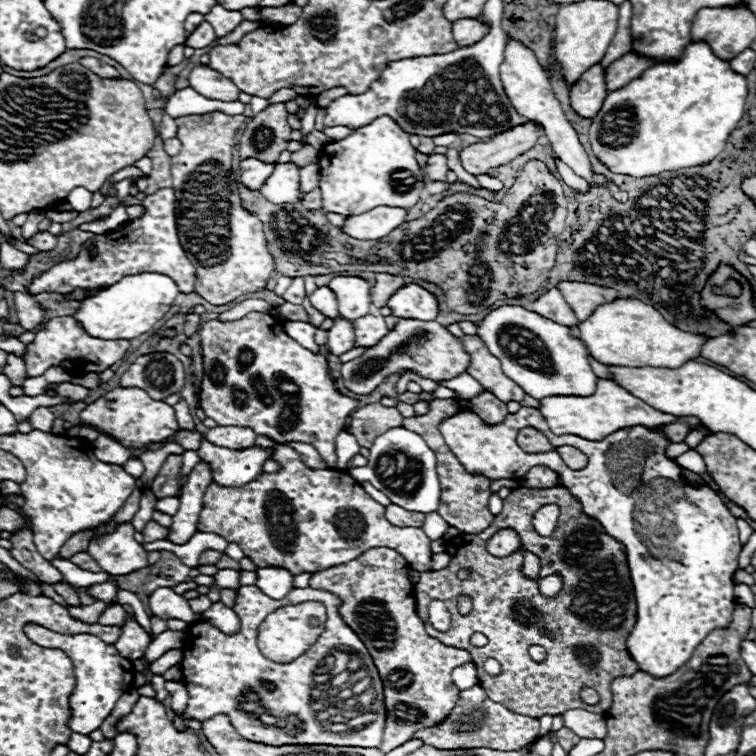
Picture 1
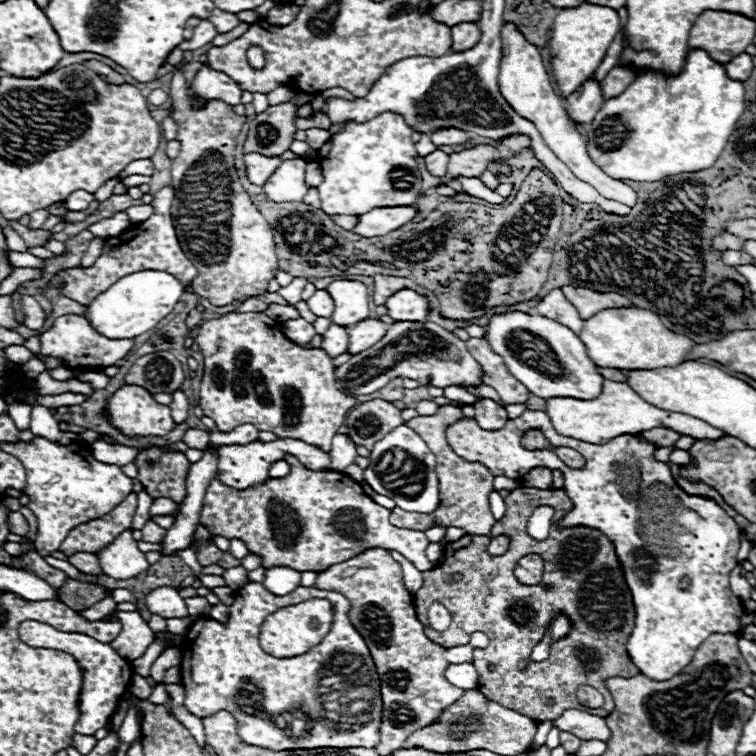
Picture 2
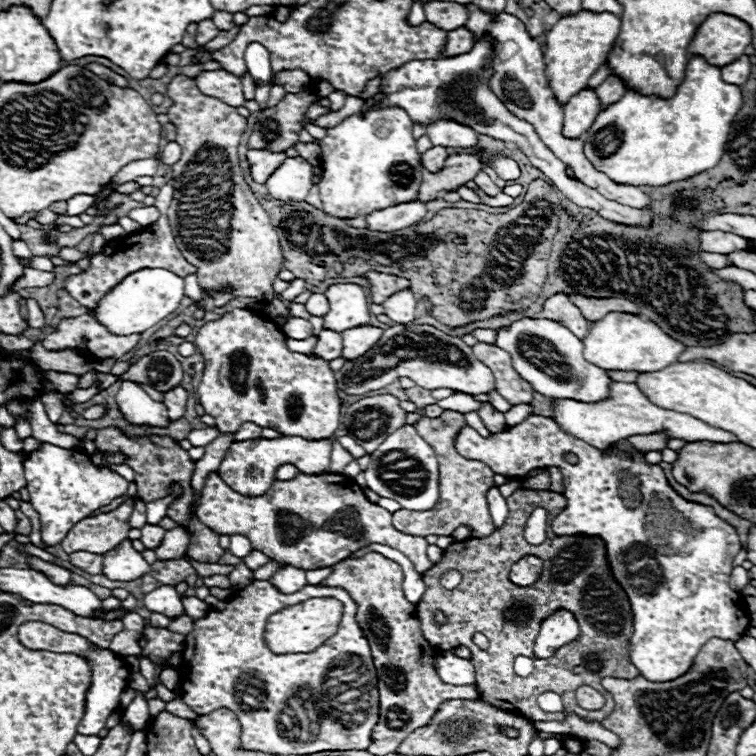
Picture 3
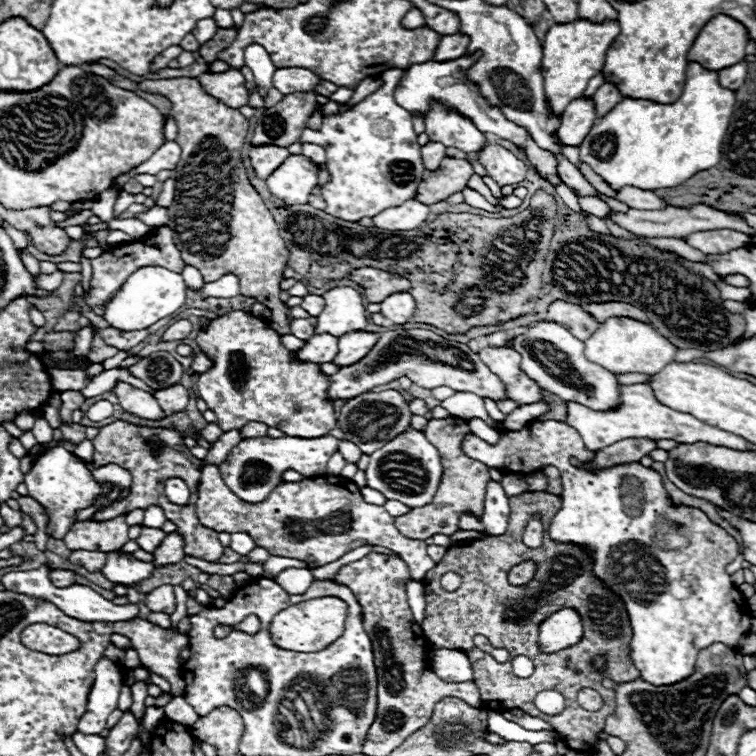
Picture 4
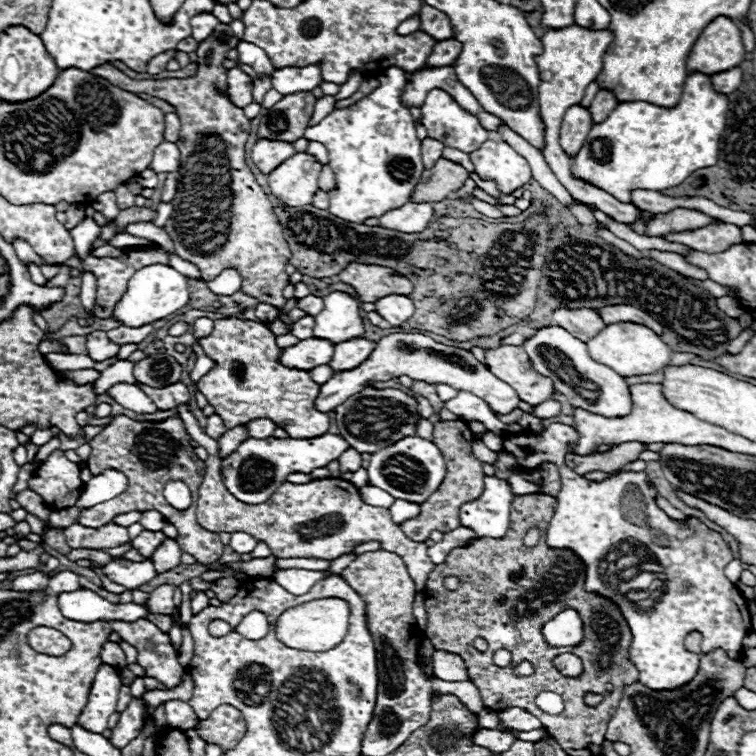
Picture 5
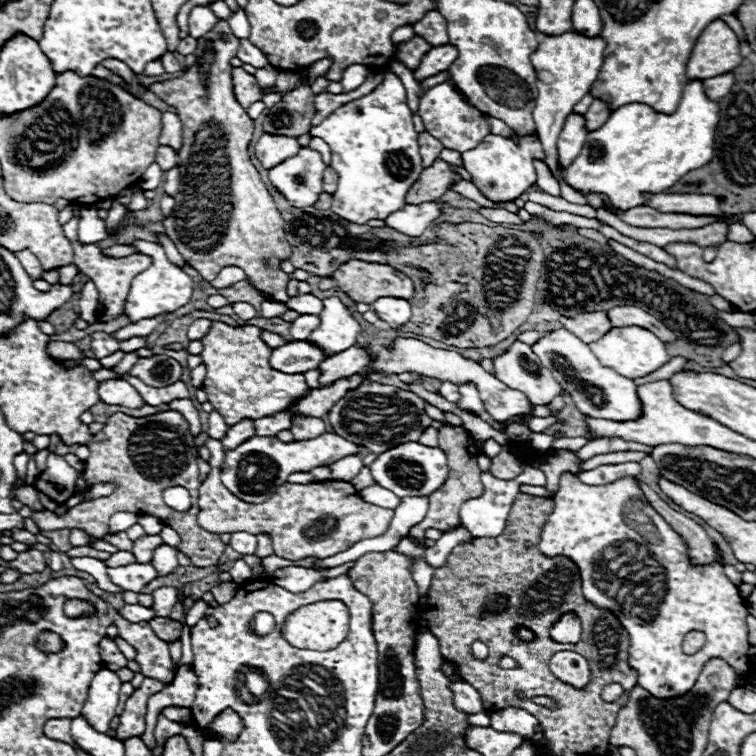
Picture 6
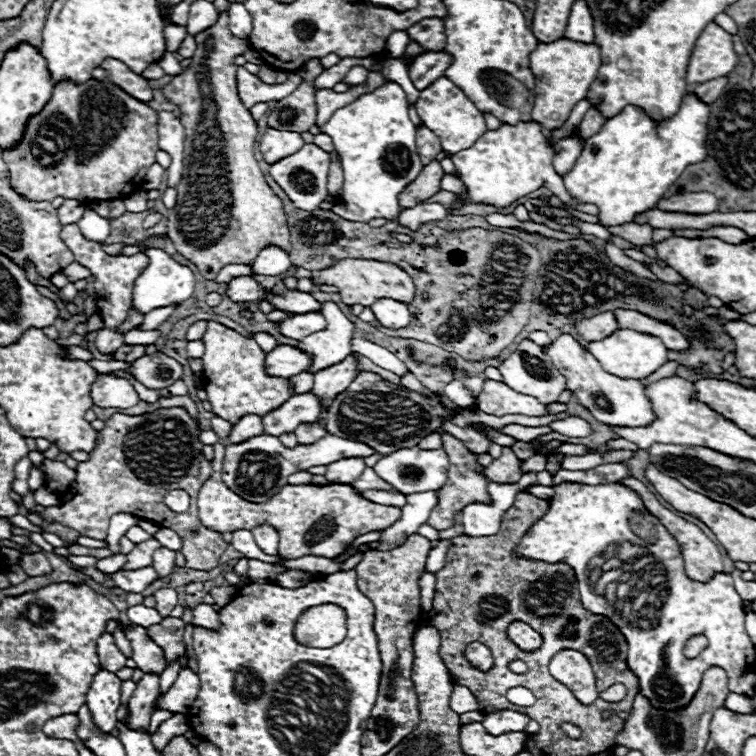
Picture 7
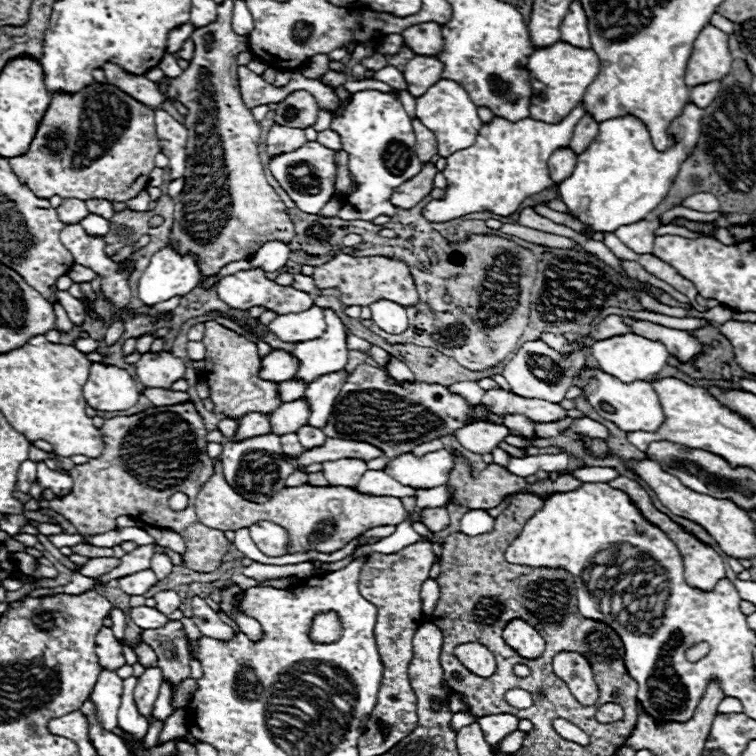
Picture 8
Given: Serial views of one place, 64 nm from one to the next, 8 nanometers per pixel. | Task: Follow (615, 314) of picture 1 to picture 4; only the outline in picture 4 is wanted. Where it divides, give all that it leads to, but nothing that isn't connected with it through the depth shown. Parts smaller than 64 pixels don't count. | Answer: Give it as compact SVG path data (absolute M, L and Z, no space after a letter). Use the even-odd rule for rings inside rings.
M612 318L600 324L600 328L586 340L586 356L588 360L602 364L610 372L616 374L656 374L666 364L674 362L676 350L652 324L644 324L632 318Z

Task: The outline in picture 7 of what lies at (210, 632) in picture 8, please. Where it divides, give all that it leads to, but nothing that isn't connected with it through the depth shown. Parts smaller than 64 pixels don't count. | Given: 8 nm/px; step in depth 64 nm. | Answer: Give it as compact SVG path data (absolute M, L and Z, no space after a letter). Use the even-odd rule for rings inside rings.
M208 604L194 606L192 614L194 614L194 624L196 626L204 626L208 630L216 630L218 626L222 626L222 622L218 618L218 612L212 606L208 606Z

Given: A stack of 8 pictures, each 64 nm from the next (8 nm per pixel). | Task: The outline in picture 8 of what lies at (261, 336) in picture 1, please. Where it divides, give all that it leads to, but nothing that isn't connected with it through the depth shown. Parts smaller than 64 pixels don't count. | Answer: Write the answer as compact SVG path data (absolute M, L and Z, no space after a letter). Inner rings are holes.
M208 320L204 324L206 324L206 334L202 340L206 346L204 376L210 386L214 412L222 412L230 418L240 418L248 412L272 412L274 408L278 408L280 406L280 400L276 398L278 384L268 384L266 380L258 378L260 356L256 344L224 328L216 320ZM302 426L298 432L298 438L300 438L300 444L306 448L306 450L312 450L312 448L320 448L326 440L324 432L320 428L312 428L312 426Z

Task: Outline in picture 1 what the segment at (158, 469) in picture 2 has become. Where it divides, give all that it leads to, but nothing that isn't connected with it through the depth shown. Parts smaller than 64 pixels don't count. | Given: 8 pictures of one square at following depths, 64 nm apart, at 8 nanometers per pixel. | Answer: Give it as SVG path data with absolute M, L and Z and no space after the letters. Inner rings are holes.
M170 454L160 472L156 474L154 482L150 484L150 490L156 498L166 498L166 496L180 496L182 488L180 488L180 472L182 472L182 456L178 454Z

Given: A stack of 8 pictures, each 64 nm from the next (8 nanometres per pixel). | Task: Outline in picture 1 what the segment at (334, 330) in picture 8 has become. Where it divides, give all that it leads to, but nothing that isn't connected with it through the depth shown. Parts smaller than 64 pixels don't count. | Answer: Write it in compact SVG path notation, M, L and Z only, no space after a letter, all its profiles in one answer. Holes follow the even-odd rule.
M336 276L328 288L338 298L338 312L344 320L358 320L370 312L370 284L356 276Z

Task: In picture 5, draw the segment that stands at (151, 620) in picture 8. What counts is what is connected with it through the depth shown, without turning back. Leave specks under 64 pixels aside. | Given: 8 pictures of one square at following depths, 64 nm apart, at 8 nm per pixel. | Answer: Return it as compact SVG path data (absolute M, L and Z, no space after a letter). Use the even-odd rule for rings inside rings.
M76 590L76 592L62 592L58 596L58 606L64 616L70 620L124 620L136 622L138 618L148 616L148 608L140 604L110 604L92 590Z

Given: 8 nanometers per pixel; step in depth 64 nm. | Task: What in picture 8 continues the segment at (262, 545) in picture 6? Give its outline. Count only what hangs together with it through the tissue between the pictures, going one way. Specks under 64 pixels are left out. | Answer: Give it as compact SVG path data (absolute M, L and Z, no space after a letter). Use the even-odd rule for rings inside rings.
M258 522L254 526L250 526L250 536L256 544L256 548L264 554L264 556L286 556L288 554L288 532L284 528L280 528L278 524L272 522Z

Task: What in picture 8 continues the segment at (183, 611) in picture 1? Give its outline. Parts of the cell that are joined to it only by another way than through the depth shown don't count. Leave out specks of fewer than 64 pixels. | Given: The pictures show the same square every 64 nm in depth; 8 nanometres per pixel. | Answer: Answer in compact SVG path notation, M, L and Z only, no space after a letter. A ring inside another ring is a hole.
M164 590L164 592L158 592L158 594L154 596L154 600L156 600L156 610L164 612L166 616L168 616L168 614L172 614L174 610L178 610L178 608L180 608L180 598L178 598L178 594L176 594L174 590Z

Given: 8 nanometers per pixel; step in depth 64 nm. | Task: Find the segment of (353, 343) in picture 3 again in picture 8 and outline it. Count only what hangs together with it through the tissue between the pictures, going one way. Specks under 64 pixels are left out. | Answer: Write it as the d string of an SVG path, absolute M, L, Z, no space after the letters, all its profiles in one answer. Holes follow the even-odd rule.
M340 370L340 372L332 372L328 376L322 376L320 380L312 382L306 392L304 398L308 400L310 406L310 418L308 418L308 426L314 428L324 428L328 416L332 414L334 408L334 400L342 388L342 384L346 382L348 372Z

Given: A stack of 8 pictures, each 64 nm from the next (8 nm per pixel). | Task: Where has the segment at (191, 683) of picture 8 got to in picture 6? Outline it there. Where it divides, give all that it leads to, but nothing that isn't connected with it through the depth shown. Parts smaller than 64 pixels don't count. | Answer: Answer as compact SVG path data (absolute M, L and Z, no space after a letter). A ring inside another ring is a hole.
M182 665L178 668L174 684L166 686L162 692L156 696L150 696L148 700L148 712L146 712L146 738L152 738L154 726L156 726L156 716L168 706L180 706L180 708L190 708L194 702L198 690L198 678L192 670L192 666Z

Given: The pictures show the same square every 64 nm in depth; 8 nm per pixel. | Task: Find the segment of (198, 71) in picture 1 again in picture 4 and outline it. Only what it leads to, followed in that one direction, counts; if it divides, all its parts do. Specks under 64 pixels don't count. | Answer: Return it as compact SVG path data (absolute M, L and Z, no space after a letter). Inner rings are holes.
M226 70L220 74L202 74L198 80L204 84L206 92L212 96L224 100L224 104L232 108L240 108L248 104L248 90L246 90L246 80L240 70Z

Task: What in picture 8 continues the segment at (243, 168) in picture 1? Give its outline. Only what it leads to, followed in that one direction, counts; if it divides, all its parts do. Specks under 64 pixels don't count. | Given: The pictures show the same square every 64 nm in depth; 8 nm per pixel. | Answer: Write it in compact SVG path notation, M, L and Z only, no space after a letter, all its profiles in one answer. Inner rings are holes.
M274 124L268 132L266 142L268 142L266 152L270 156L276 156L280 152L292 152L292 150L300 148L300 144L306 142L306 136L304 136L302 128L288 128L288 126Z

